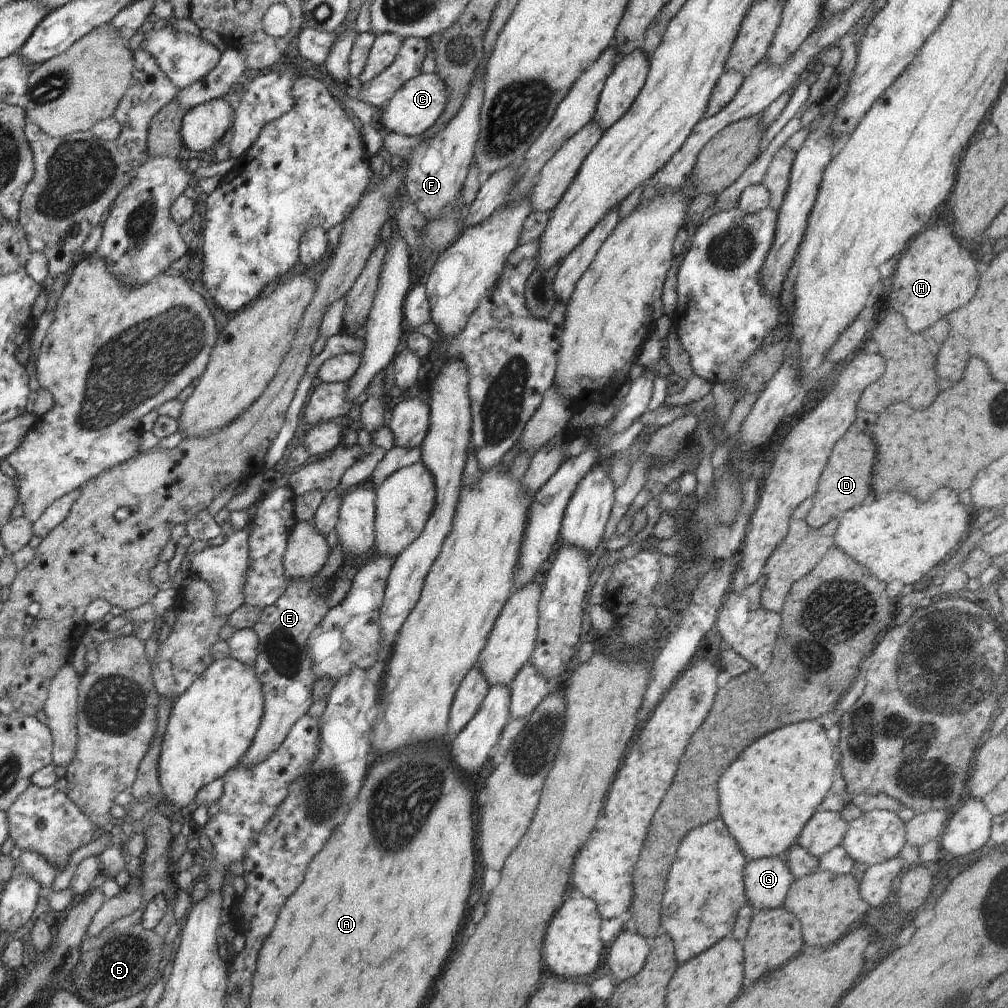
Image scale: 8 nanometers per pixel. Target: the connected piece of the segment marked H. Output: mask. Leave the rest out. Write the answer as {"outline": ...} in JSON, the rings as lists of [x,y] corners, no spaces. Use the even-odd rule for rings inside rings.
{"outline":[[[928,225],[896,259],[888,302],[902,314],[905,325],[913,333],[926,330],[947,314],[966,306],[974,298],[982,275],[976,268],[976,259],[944,225]]]}

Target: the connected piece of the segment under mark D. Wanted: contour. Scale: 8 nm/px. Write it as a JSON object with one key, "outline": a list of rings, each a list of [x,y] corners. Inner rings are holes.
{"outline":[[[848,431],[834,444],[828,462],[819,478],[819,488],[812,500],[814,506],[807,514],[806,522],[812,528],[820,528],[831,520],[838,519],[847,510],[857,507],[864,498],[871,494],[872,470],[875,466],[877,446],[872,442],[868,431],[853,433]],[[870,436],[870,438],[868,438]]]}

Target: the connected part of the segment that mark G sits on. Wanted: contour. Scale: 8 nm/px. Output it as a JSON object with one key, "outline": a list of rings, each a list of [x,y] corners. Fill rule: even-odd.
{"outline":[[[779,857],[750,860],[743,868],[748,904],[757,911],[783,906],[795,876]]]}

